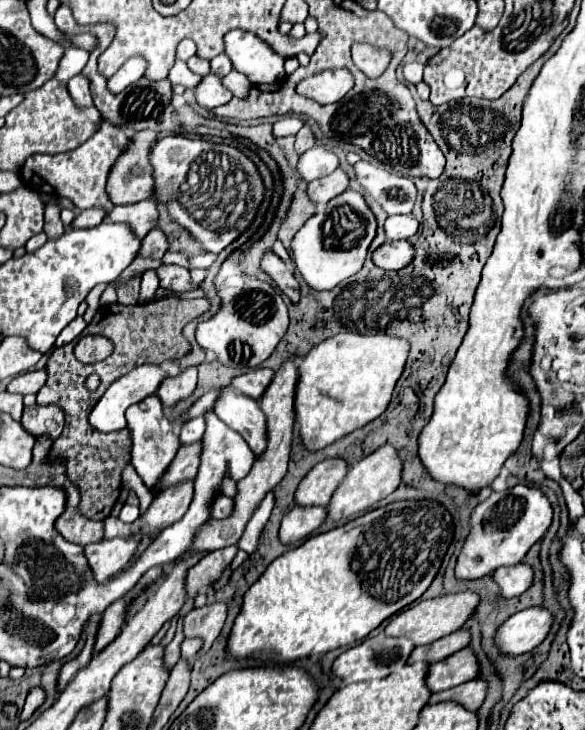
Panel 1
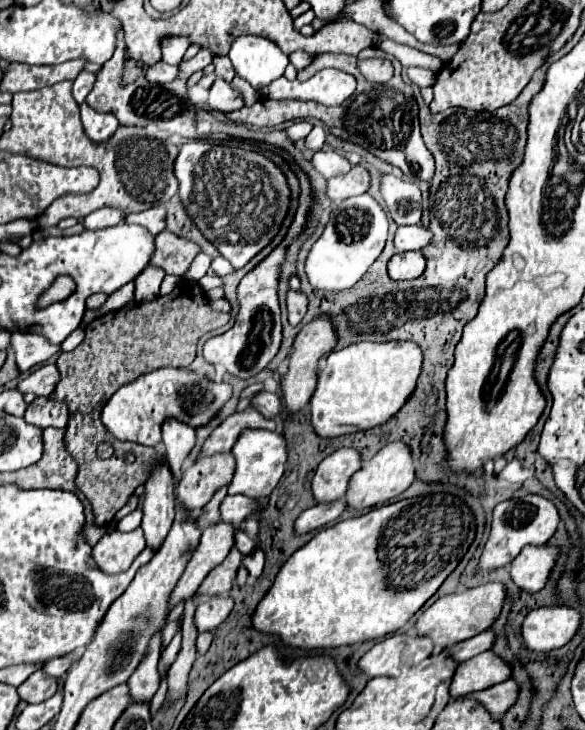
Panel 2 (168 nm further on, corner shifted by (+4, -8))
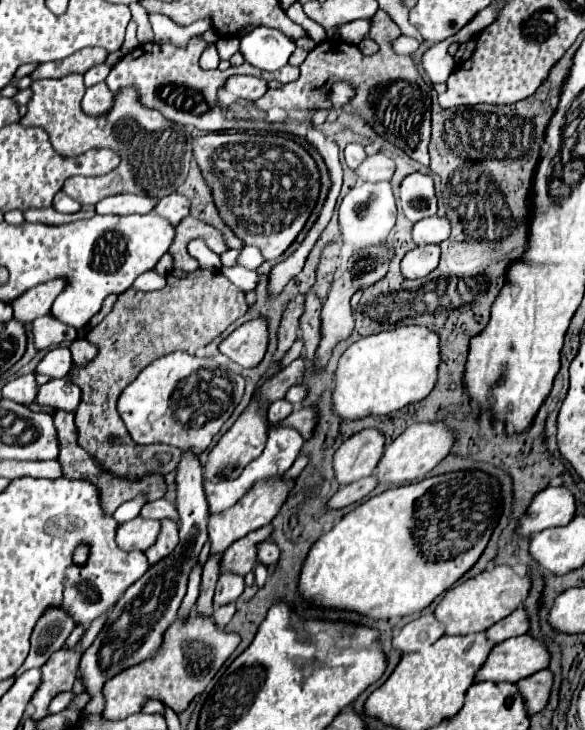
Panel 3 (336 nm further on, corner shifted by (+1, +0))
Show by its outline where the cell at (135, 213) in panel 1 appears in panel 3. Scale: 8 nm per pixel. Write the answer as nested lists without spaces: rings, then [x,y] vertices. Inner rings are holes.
[[[170,194],[170,196],[164,196],[158,206],[154,208],[156,214],[160,214],[162,218],[178,224],[182,222],[182,218],[186,218],[190,214],[190,200],[182,194]]]

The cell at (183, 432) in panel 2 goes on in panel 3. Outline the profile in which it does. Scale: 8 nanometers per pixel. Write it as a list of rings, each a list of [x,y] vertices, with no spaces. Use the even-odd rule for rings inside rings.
[[[182,454],[182,462],[178,464],[176,484],[178,484],[176,508],[180,514],[180,544],[170,556],[154,564],[138,582],[134,582],[134,586],[130,586],[126,594],[122,594],[122,598],[116,602],[114,610],[110,612],[104,630],[98,634],[94,644],[82,656],[78,678],[86,684],[86,692],[92,694],[92,700],[84,708],[84,714],[102,714],[105,705],[102,689],[106,680],[134,664],[152,658],[162,644],[164,630],[178,616],[178,608],[186,594],[190,568],[196,564],[198,554],[204,542],[208,540],[208,532],[206,532],[208,502],[204,496],[202,468],[198,458],[194,458],[192,454]]]

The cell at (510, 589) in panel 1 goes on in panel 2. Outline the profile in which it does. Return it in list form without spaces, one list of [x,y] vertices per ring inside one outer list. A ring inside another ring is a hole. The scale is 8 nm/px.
[[[525,546],[525,550],[511,562],[511,580],[517,580],[517,588],[525,592],[539,592],[545,586],[549,570],[559,550],[553,546]]]

